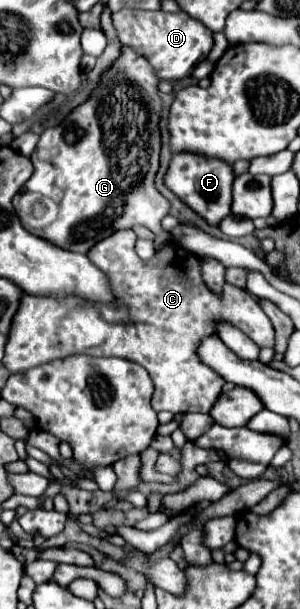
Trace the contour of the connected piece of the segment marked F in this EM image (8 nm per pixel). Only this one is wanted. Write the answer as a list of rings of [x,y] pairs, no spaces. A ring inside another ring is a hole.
[[[173,154],[171,164],[163,176],[163,184],[193,212],[197,212],[207,224],[217,226],[225,216],[231,214],[231,182],[233,170],[221,160],[205,160],[195,154]]]

